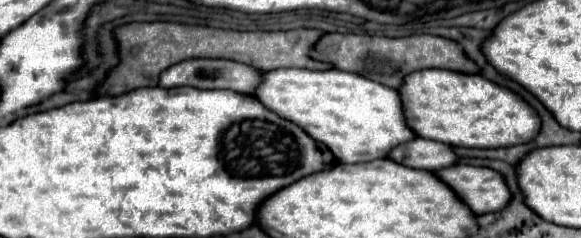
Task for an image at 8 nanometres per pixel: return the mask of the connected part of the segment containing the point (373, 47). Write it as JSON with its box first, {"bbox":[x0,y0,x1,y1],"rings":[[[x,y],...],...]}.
{"bbox":[310,34,480,88],"rings":[[[326,34],[312,50],[310,56],[320,62],[332,62],[338,70],[358,72],[370,80],[386,84],[390,88],[400,88],[404,78],[416,70],[424,68],[446,68],[464,74],[480,72],[480,66],[468,58],[460,42],[432,36],[416,34],[408,38],[382,38],[382,36],[360,36],[360,34]]]}

